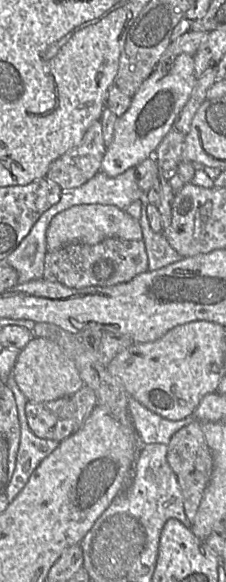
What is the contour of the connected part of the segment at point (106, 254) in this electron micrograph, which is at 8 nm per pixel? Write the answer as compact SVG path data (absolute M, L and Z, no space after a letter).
M107 238L97 244L71 243L56 251L47 252L42 278L78 289L129 282L147 270L148 256L142 240Z

